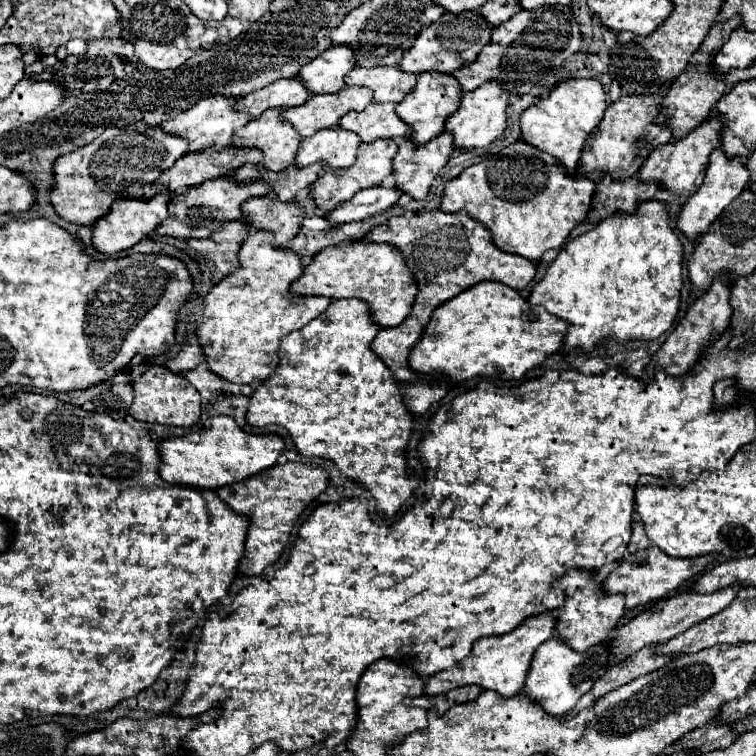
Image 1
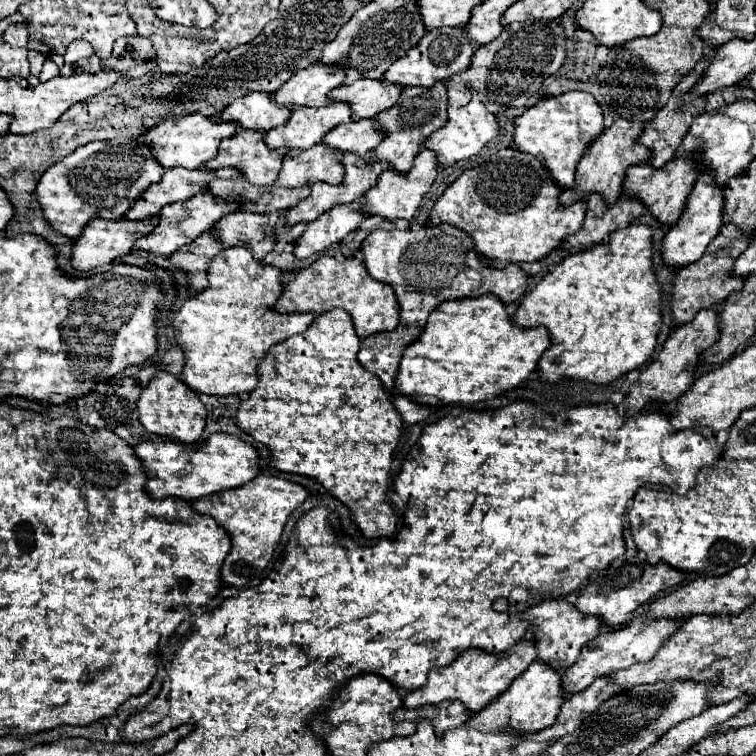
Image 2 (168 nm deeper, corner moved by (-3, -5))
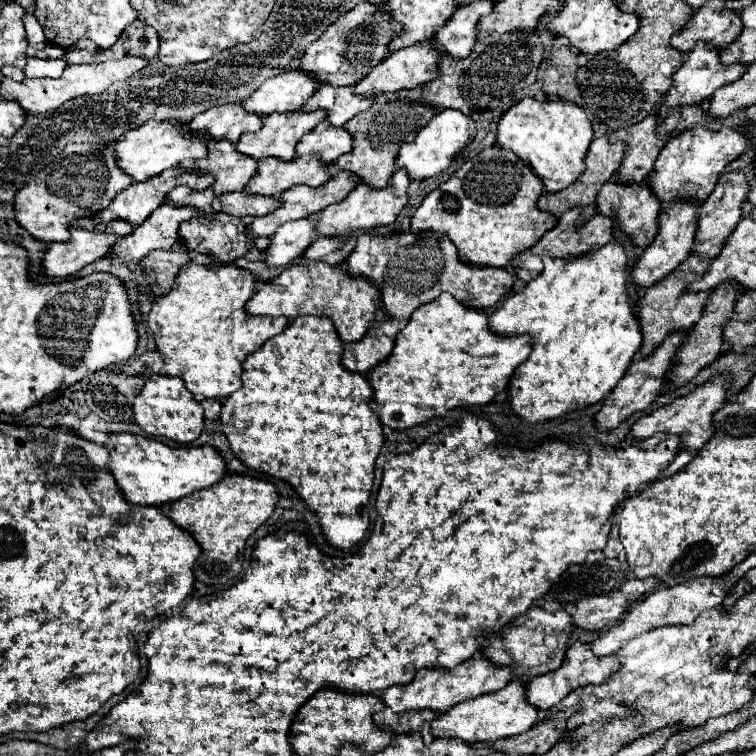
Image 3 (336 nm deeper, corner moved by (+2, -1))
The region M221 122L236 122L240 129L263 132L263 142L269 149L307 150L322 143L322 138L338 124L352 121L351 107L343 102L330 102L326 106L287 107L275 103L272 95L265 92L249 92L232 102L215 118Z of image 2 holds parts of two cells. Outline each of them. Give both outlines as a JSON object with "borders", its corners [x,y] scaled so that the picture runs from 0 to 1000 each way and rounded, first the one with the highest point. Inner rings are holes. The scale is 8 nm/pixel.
{"borders":[[[[329,122],[307,135],[286,153],[286,160],[312,161],[317,171],[344,175],[380,163],[385,143],[369,140],[360,126],[351,122]]],[[[454,135],[431,140],[386,142],[380,163],[348,173],[348,188],[356,197],[406,198],[426,189],[426,183],[447,164],[466,160],[464,142]]]]}

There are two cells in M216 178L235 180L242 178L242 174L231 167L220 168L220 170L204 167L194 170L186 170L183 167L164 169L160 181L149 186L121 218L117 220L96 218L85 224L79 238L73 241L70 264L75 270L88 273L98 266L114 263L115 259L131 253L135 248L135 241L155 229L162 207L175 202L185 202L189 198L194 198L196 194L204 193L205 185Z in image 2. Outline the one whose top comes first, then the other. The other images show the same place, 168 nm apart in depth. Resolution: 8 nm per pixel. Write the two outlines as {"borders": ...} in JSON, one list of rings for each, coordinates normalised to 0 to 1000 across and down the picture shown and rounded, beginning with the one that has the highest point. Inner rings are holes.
{"borders":[[[[242,221],[217,224],[217,230],[214,230],[212,239],[197,246],[161,287],[180,292],[209,286],[213,282],[214,274],[231,267],[245,267],[250,262],[257,262],[259,257],[270,255],[271,245],[286,235],[311,238],[312,235],[320,235],[320,230],[312,222],[306,221],[291,222],[291,225],[270,221],[257,225],[246,225]]],[[[209,286],[192,288],[192,291],[169,291],[163,287],[155,291],[139,291],[127,288],[112,296],[104,315],[97,319],[94,345],[99,357],[116,361],[130,352],[151,348],[151,344],[175,333],[179,328],[179,319],[193,312],[205,303],[209,296]]]]}

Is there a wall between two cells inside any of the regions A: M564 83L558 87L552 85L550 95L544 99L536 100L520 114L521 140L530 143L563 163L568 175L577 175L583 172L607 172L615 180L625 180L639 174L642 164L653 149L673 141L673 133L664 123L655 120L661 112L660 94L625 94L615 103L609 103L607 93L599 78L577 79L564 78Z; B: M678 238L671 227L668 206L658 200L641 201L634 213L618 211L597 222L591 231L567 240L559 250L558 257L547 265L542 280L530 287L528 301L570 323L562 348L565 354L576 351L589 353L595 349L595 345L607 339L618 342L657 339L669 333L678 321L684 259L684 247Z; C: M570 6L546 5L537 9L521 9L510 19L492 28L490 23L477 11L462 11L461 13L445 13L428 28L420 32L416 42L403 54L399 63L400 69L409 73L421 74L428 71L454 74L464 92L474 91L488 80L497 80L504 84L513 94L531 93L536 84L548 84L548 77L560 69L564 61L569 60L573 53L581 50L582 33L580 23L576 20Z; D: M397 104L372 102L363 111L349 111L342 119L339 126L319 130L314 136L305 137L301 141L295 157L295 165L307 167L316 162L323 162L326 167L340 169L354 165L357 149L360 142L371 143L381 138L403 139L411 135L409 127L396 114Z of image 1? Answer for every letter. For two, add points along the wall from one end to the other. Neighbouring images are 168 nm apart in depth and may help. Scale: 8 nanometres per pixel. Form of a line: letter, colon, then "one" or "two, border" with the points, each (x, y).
A: two, border (609, 103), (602, 118), (586, 137), (579, 156), (578, 171)
B: one
C: two, border (493, 28), (490, 33), (490, 41), (476, 57), (452, 73)
D: two, border (339, 126), (354, 132), (361, 141)

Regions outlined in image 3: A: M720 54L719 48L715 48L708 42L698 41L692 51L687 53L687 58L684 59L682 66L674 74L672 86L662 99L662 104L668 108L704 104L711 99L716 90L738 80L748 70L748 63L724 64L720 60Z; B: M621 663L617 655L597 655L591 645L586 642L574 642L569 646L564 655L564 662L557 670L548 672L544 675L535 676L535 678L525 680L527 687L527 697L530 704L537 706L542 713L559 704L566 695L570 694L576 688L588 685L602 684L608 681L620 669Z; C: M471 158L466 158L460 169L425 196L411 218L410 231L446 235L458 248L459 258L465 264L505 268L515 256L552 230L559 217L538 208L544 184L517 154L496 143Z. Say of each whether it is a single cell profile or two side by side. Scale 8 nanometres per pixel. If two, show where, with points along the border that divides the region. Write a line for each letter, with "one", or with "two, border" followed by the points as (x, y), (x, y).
A: one
B: one
C: one

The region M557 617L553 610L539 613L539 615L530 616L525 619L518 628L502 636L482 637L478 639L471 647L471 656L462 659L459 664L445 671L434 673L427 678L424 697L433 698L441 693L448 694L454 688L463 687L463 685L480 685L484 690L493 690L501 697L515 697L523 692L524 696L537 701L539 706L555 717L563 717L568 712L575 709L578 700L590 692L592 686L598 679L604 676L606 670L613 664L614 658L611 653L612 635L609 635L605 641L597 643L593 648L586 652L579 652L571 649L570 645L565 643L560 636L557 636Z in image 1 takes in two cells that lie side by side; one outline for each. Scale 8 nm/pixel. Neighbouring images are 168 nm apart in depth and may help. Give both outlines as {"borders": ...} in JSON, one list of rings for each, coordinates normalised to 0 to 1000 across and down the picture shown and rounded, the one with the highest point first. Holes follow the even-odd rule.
{"borders":[[[[728,807],[696,817],[675,837],[632,845],[623,856],[623,868],[615,869],[601,882],[565,897],[561,922],[569,919],[567,923],[573,923],[583,917],[593,918],[601,910],[623,905],[635,906],[640,913],[652,913],[663,922],[684,921],[692,915],[709,858],[737,841],[737,824],[734,810]]],[[[806,840],[800,848],[790,851],[775,862],[755,858],[754,853],[747,851],[741,841],[721,848],[706,862],[700,894],[692,911],[693,921],[710,927],[713,934],[734,948],[745,948],[751,942],[757,942],[757,938],[761,938],[765,931],[765,926],[780,915],[788,901],[795,898],[807,878],[811,878],[808,848],[810,840]]]]}

